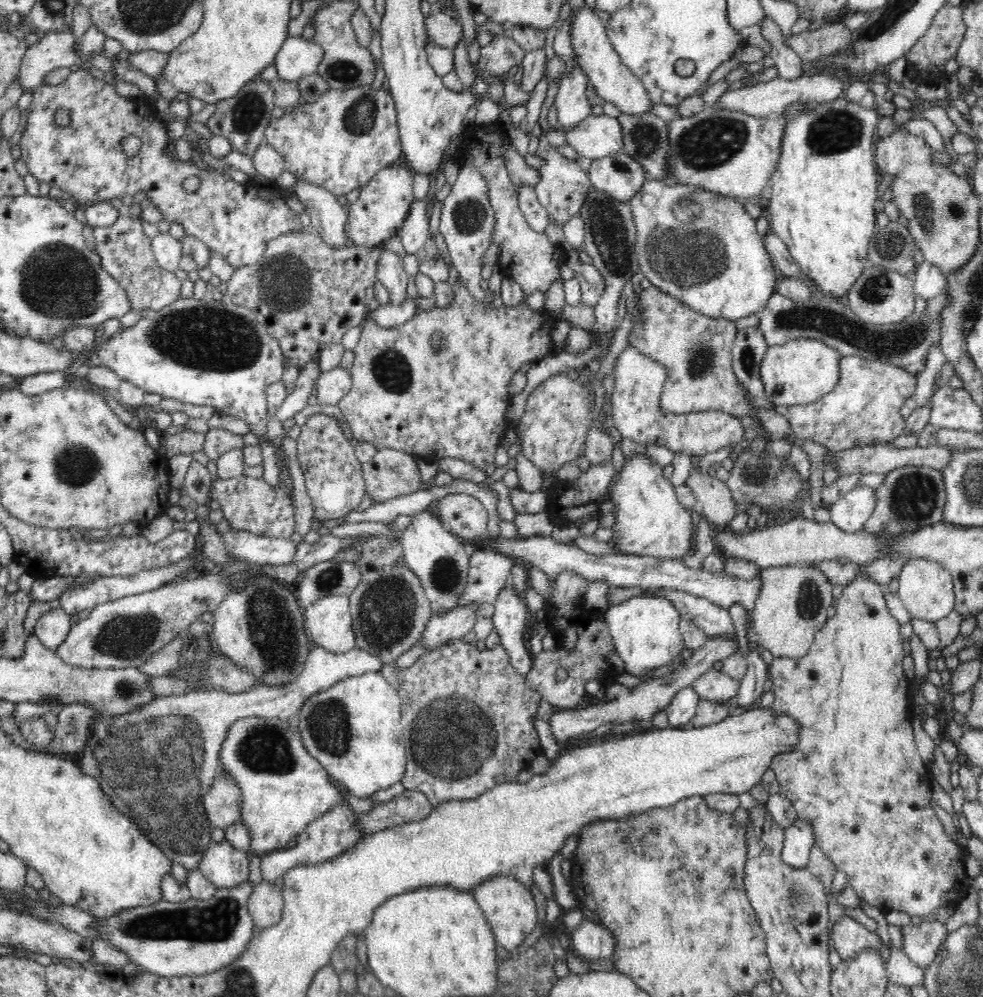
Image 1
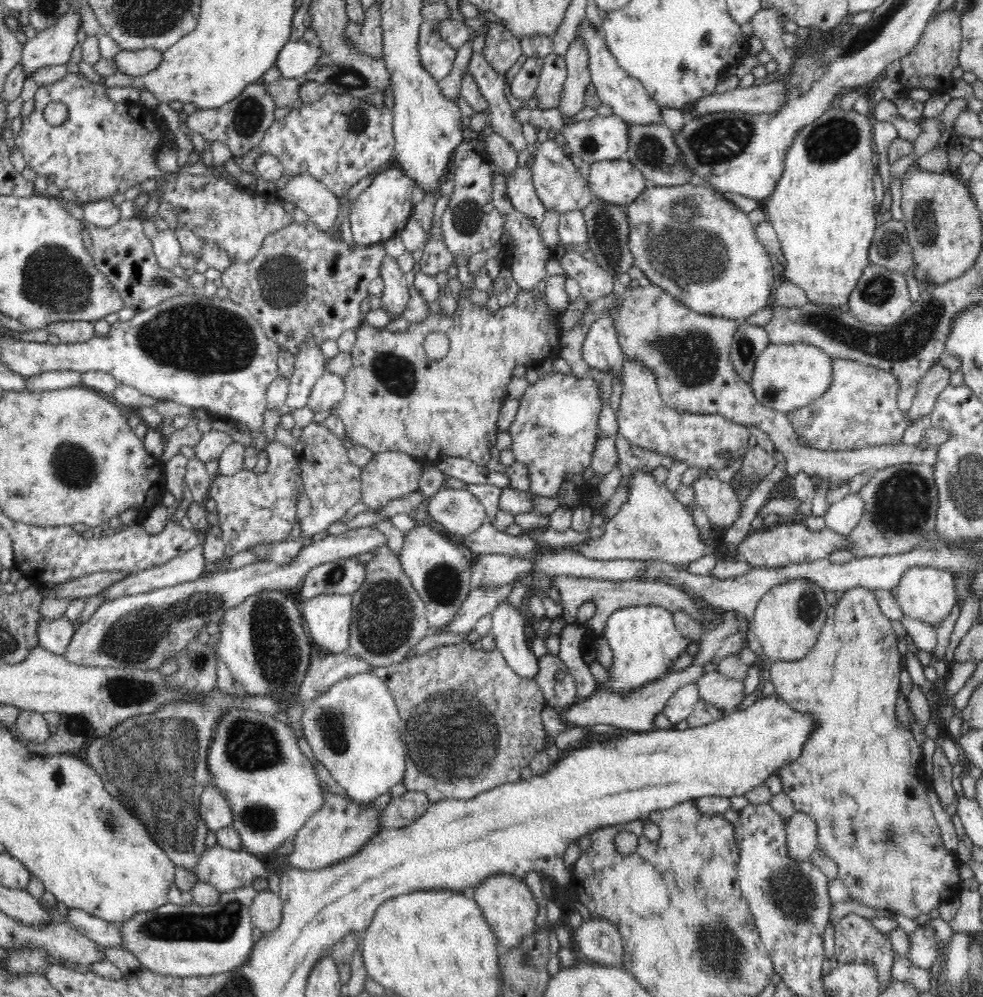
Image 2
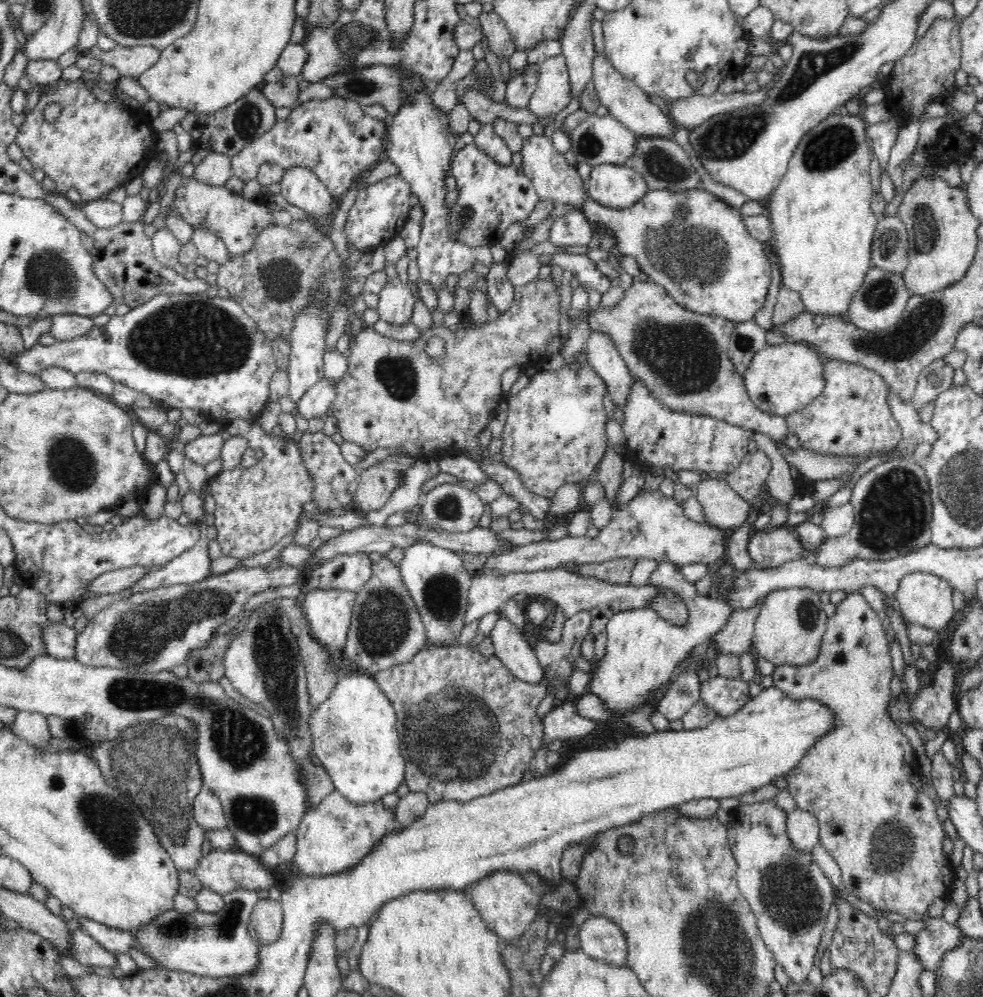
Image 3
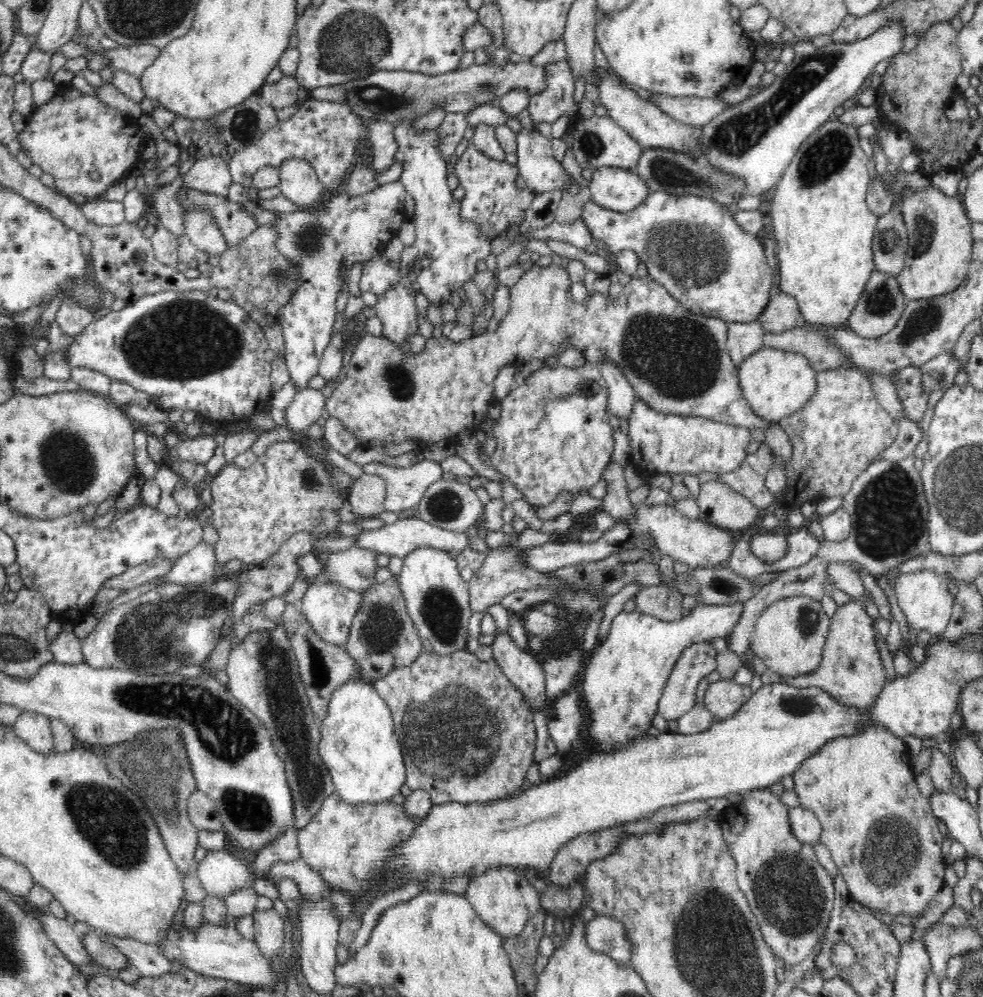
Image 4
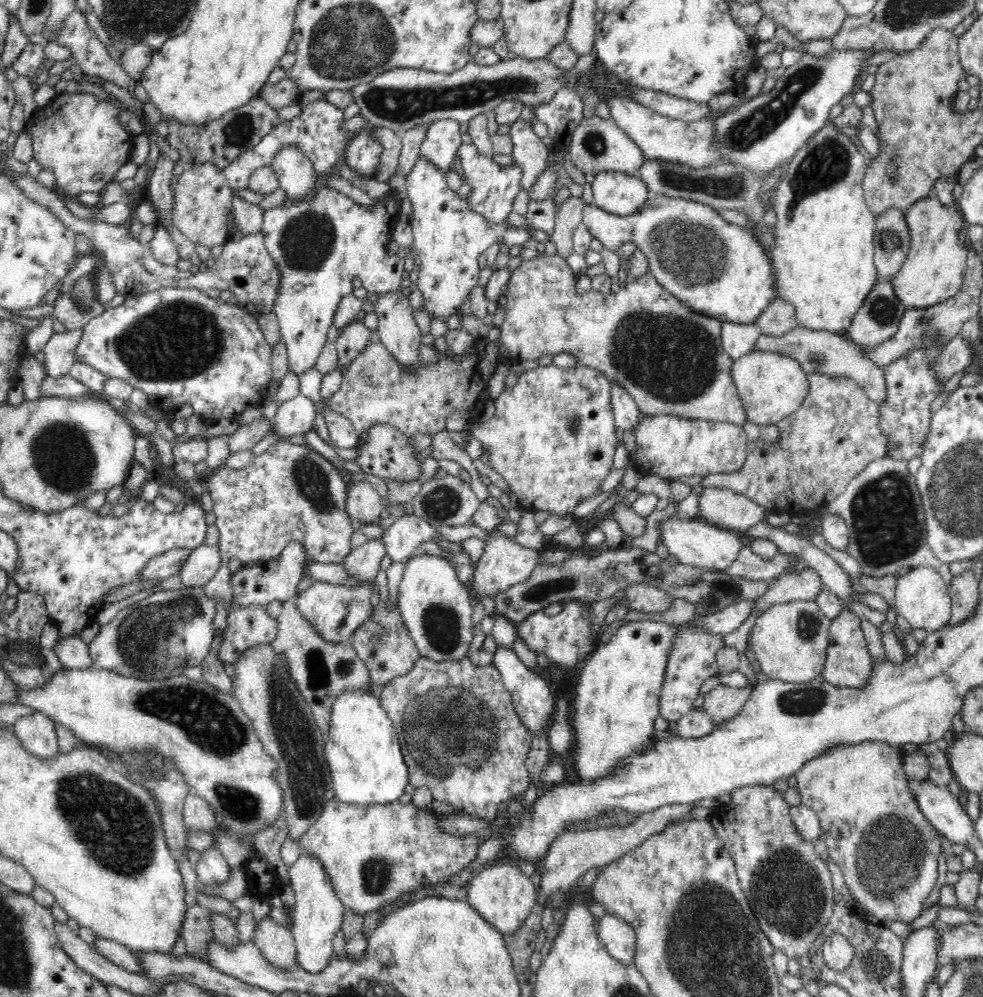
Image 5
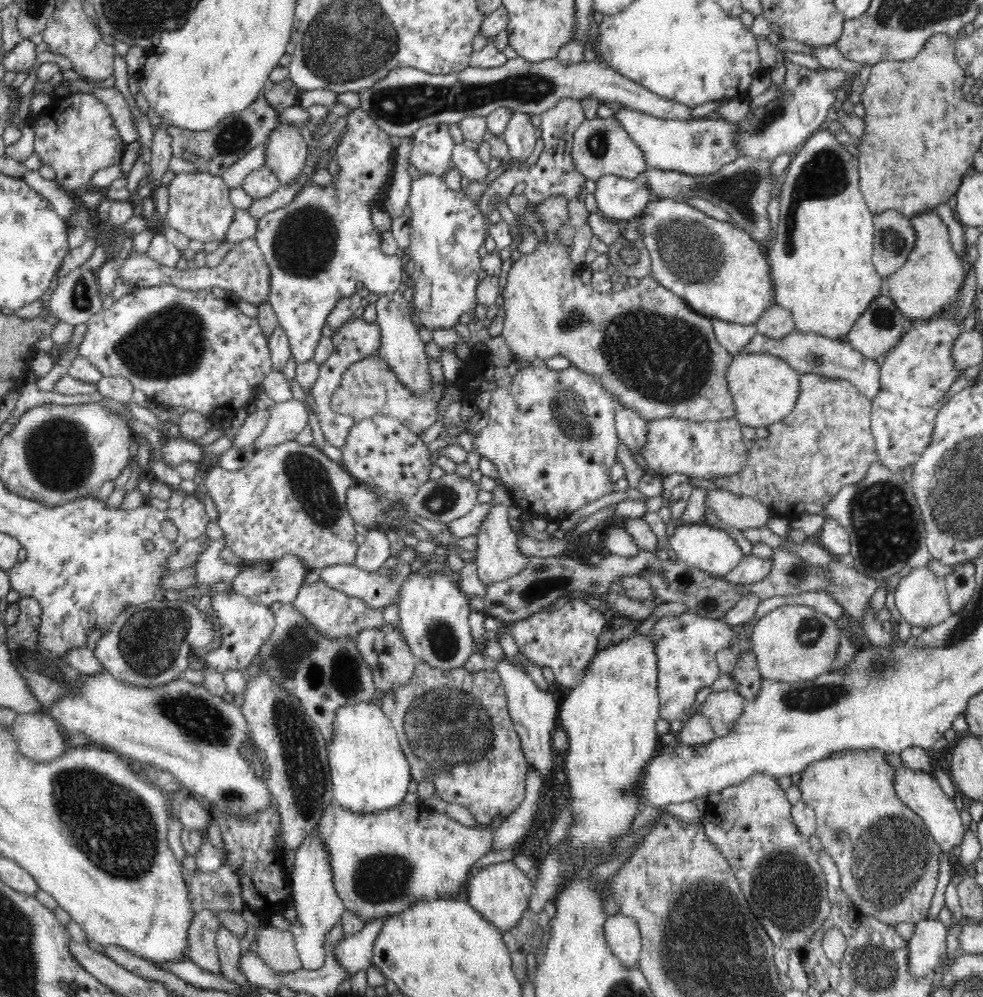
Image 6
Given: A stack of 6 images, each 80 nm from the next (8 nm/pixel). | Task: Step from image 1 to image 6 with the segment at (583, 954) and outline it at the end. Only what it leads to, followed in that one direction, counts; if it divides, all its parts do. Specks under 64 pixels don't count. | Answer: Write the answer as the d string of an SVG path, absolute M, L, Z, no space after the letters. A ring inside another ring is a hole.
M617 914L604 921L604 936L610 950L626 966L636 965L641 951L641 934L633 917Z

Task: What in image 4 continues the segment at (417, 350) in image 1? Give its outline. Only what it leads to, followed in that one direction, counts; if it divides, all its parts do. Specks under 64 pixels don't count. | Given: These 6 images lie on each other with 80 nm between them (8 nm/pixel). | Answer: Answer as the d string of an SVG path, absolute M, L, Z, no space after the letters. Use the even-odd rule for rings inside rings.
M534 264L530 270L526 270L525 276L521 277L515 286L510 287L511 304L509 312L506 314L506 317L500 321L498 330L494 330L494 332L486 331L485 333L481 333L479 335L473 335L472 338L468 338L468 340L465 340L462 337L461 342L452 342L452 340L449 340L449 338L444 337L443 335L440 336L440 338L432 336L432 338L426 339L426 346L424 346L424 350L422 350L420 354L413 354L410 350L409 352L405 352L405 350L401 350L401 348L395 346L395 344L393 344L390 340L387 340L384 337L373 336L372 334L364 331L361 334L360 342L356 344L356 348L354 348L352 356L350 356L350 366L346 372L346 376L344 376L344 379L337 384L337 387L334 389L332 394L330 394L330 397L326 399L325 410L330 414L330 417L338 419L342 425L344 425L344 429L346 429L347 433L353 434L353 437L357 440L358 444L363 447L379 448L382 444L386 444L386 442L390 444L400 444L401 442L406 442L406 440L423 442L426 444L425 446L434 444L434 442L438 442L438 440L456 442L458 434L466 432L474 435L481 430L484 422L489 419L488 408L490 408L490 404L496 400L493 395L494 378L496 374L498 374L498 370L500 370L500 368L505 367L508 364L517 365L526 360L546 360L556 353L561 344L570 342L572 347L579 349L583 353L586 358L586 362L590 362L591 364L600 364L602 360L609 360L609 362L617 364L617 366L623 370L628 382L632 383L632 389L634 389L636 397L648 403L650 408L653 408L655 412L706 418L750 430L758 429L765 431L767 427L773 424L773 422L767 422L760 416L757 416L751 406L748 405L748 402L746 402L746 399L744 399L744 395L742 395L737 366L732 363L731 357L727 353L726 349L728 323L723 322L718 318L706 317L687 311L678 303L678 301L676 301L676 298L672 297L658 282L656 282L656 280L652 279L650 276L646 276L645 278L633 276L631 286L624 287L620 297L618 298L611 298L610 296L607 297L604 294L598 294L598 292L595 292L596 295L592 294L592 296L588 296L586 301L576 302L574 301L574 298L572 298L571 288L571 280L566 269L563 269L555 264L546 268L539 267Z

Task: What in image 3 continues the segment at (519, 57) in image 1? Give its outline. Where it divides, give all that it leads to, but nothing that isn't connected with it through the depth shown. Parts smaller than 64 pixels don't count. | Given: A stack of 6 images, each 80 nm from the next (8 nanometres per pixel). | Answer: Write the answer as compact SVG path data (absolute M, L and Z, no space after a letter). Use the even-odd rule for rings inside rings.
M494 10L489 13L480 13L478 19L483 34L486 36L488 48L492 50L499 59L510 59L512 54L516 52L516 48L512 40L512 35L510 31L508 31L504 20L502 20Z

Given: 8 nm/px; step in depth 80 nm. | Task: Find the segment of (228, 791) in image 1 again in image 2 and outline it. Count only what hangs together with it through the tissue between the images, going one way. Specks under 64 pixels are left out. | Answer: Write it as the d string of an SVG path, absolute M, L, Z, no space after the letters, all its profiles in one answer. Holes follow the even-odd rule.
M214 785L208 786L199 796L198 812L212 832L233 827L234 818L226 794Z

